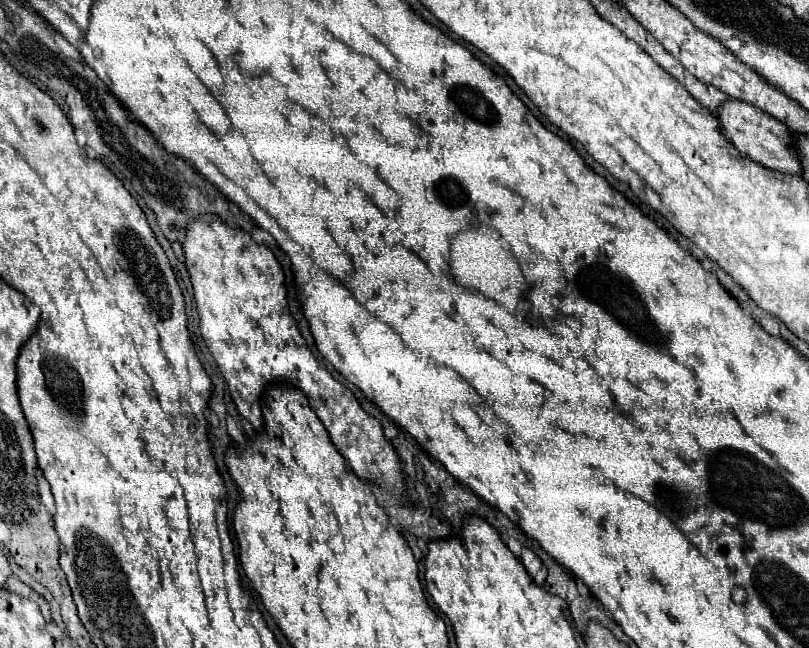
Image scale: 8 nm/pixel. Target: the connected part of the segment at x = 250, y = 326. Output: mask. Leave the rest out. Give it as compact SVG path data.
M201 215L193 219L185 227L185 241L183 241L183 253L185 253L185 267L193 285L193 295L197 303L199 313L199 329L203 335L205 345L209 347L213 359L217 361L217 367L221 375L225 377L229 385L229 393L239 409L239 413L251 421L255 429L263 427L261 419L261 391L271 385L273 381L289 381L297 389L301 389L321 423L331 435L333 445L339 449L339 453L347 459L351 469L361 479L371 479L381 485L387 485L393 493L403 493L403 475L399 473L399 459L395 455L393 445L385 439L381 423L371 417L355 399L351 391L347 391L333 375L319 367L315 355L305 345L305 339L301 337L295 319L289 313L287 307L287 291L283 287L285 275L273 253L265 245L257 245L251 241L249 233L241 229L233 229L225 225L217 215Z

